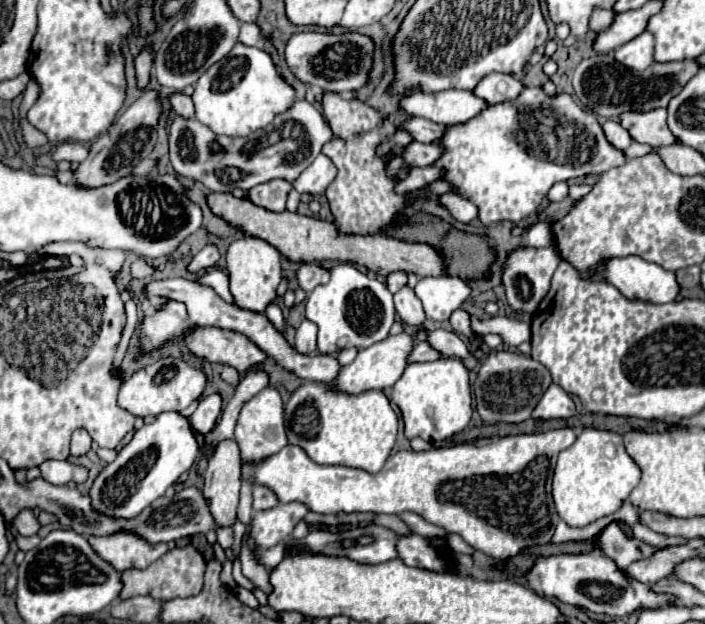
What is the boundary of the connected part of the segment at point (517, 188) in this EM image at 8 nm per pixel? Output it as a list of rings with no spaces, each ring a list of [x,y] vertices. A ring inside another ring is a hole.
[[[524,88],[524,92],[522,92],[514,102],[492,104],[488,110],[484,110],[482,114],[478,114],[478,116],[472,118],[470,122],[458,124],[458,126],[450,126],[448,132],[444,134],[444,138],[438,140],[438,144],[444,148],[444,154],[442,154],[442,158],[440,158],[434,166],[446,168],[446,180],[452,182],[470,202],[474,202],[474,204],[478,206],[478,210],[480,210],[480,222],[486,224],[486,226],[492,224],[492,222],[500,222],[500,220],[510,220],[510,222],[518,224],[520,220],[538,214],[542,200],[546,198],[548,190],[550,190],[556,182],[568,182],[568,180],[580,178],[580,176],[600,176],[600,174],[608,172],[610,168],[622,166],[622,164],[626,162],[624,152],[622,152],[622,150],[616,150],[616,148],[606,140],[606,136],[604,136],[604,132],[602,132],[602,128],[600,128],[600,124],[598,124],[598,120],[594,118],[592,112],[584,112],[568,94],[556,94],[554,98],[550,98],[550,96],[544,94],[542,88]],[[572,126],[574,126],[574,130],[576,130],[576,134],[578,134],[578,138],[574,138],[574,140],[572,140]]]

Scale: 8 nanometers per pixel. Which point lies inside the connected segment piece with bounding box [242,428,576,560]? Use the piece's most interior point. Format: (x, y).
(498, 498)

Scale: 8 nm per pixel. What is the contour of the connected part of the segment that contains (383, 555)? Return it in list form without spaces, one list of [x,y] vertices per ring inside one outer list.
[[[368,524],[364,528],[352,528],[352,530],[344,530],[344,532],[328,532],[328,530],[310,530],[308,536],[304,538],[290,538],[286,542],[280,542],[268,550],[264,550],[262,554],[258,554],[258,562],[262,566],[266,566],[268,570],[274,570],[288,552],[310,552],[310,554],[324,554],[324,556],[346,556],[354,562],[360,564],[382,564],[388,562],[392,558],[396,558],[396,534],[388,528],[376,526],[376,524]]]

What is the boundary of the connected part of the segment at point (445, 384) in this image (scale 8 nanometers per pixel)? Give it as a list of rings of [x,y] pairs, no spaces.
[[[438,358],[424,364],[408,364],[400,380],[392,386],[392,402],[404,418],[404,434],[408,440],[420,436],[430,442],[442,442],[460,434],[472,418],[472,394],[468,370],[458,358]]]

